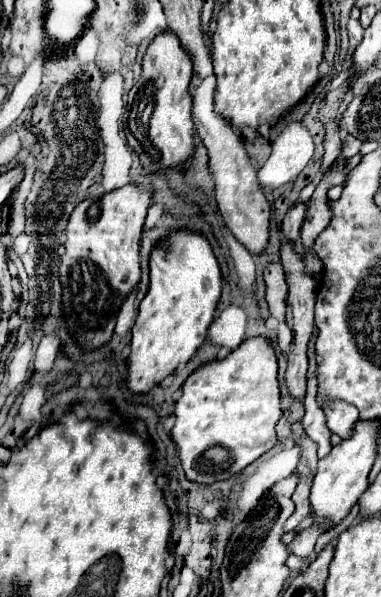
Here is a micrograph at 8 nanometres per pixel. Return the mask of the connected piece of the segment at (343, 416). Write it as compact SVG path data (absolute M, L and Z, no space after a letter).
M328 400L322 410L326 414L326 426L340 438L348 438L352 434L352 424L360 420L356 408L342 400Z

